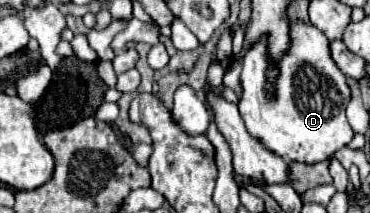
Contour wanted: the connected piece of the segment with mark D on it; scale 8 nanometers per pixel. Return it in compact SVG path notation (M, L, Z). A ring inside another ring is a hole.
M290 20L288 36L290 48L278 60L272 60L268 54L266 34L246 50L242 58L242 96L238 100L238 108L248 132L266 150L286 158L288 162L324 162L354 136L344 114L350 100L350 88L344 74L338 70L334 60L330 60L328 38L322 30L302 20ZM270 68L278 70L272 82L266 76ZM268 84L272 84L272 92L266 90Z

